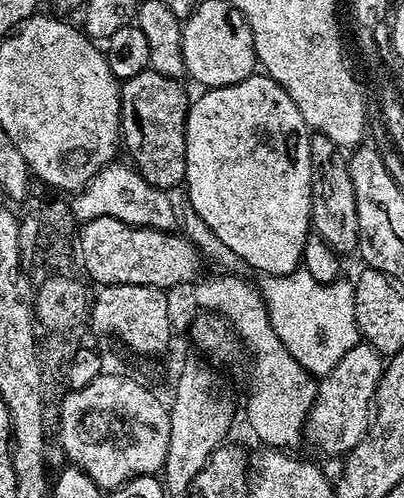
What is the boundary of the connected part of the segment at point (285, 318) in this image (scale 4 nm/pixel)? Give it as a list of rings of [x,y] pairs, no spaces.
[[[298,268],[292,274],[270,274],[262,277],[259,289],[262,300],[266,304],[267,316],[270,317],[271,326],[275,335],[283,342],[283,347],[298,361],[307,373],[312,376],[324,376],[351,352],[353,346],[358,345],[359,333],[355,318],[354,283],[338,280],[335,282],[320,282],[303,268]]]

